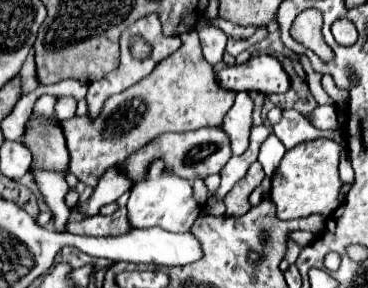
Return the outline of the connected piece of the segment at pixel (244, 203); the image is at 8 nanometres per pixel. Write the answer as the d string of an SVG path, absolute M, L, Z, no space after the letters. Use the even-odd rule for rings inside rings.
M258 161L254 162L247 171L247 176L243 180L239 180L237 186L227 194L227 200L225 200L227 216L243 216L249 212L249 208L251 208L249 194L261 184L264 177L261 164Z

